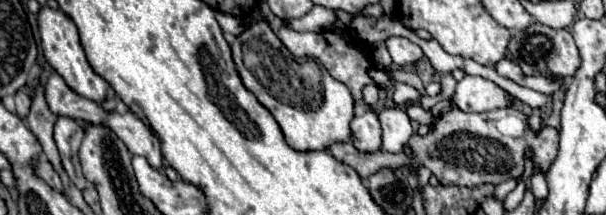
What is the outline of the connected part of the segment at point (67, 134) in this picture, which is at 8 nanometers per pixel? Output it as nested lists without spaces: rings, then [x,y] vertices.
[[[59,119],[55,123],[55,143],[59,147],[61,163],[69,175],[69,179],[73,181],[73,185],[79,191],[83,191],[87,187],[87,179],[81,173],[81,163],[79,163],[79,155],[77,155],[83,135],[85,135],[85,129],[79,127],[73,119]]]

